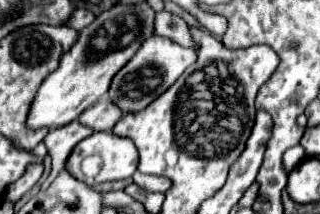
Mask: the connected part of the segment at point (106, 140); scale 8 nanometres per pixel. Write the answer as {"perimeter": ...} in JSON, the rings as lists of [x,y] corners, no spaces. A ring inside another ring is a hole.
{"perimeter":[[[111,131],[105,133],[93,133],[91,137],[83,139],[69,155],[65,169],[79,181],[87,185],[97,185],[103,181],[117,181],[127,179],[137,169],[137,149],[131,139],[117,137]],[[89,155],[99,155],[103,159],[103,167],[95,177],[87,177],[81,171],[81,163]]]}

